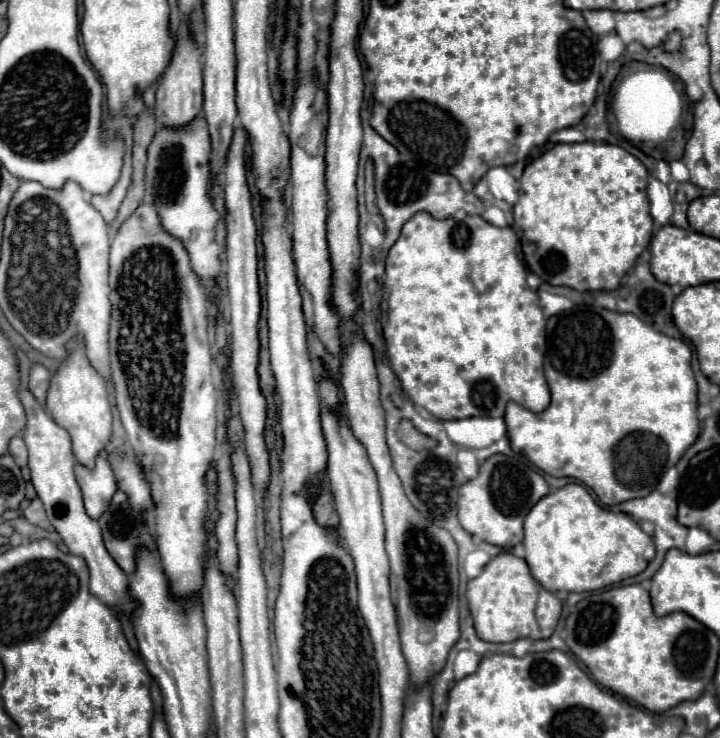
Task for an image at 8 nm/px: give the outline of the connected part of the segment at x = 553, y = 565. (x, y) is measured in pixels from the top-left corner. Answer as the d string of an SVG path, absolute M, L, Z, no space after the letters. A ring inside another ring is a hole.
M577 483L546 494L528 512L524 548L532 576L548 592L600 590L644 572L654 558L652 538L642 532L632 516L598 506L590 492Z

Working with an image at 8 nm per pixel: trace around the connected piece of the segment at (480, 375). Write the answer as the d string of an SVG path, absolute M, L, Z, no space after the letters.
M428 212L414 214L404 224L400 238L388 252L383 291L382 302L386 303L386 316L382 320L382 327L390 366L394 374L402 380L404 392L410 396L410 400L416 406L428 410L428 414L436 416L438 420L458 420L458 418L472 418L472 416L504 416L506 404L510 400L522 404L532 412L542 412L550 406L550 390L542 370L542 360L546 352L546 318L542 314L538 294L526 284L526 266L518 256L518 236L510 226L496 228L486 220L482 220L480 216L466 216L464 220L456 220L456 218L434 220Z

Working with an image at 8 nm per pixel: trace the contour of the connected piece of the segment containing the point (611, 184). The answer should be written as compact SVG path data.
M593 141L580 142L580 144L556 144L552 150L542 154L538 160L530 162L524 168L524 174L520 178L520 198L514 204L514 222L522 228L524 232L524 260L528 268L540 276L544 282L554 284L554 286L568 286L578 292L598 292L598 290L616 290L626 276L626 272L634 266L636 258L642 254L642 250L648 246L652 238L652 216L650 216L650 202L646 196L646 186L648 186L648 170L646 166L626 152L620 146L609 143L597 143Z

